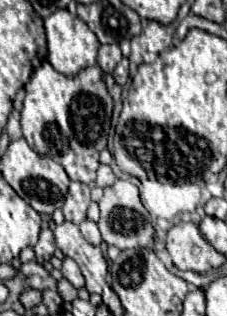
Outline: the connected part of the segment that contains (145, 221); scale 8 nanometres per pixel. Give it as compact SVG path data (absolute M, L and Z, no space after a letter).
M117 179L113 185L109 185L105 189L103 199L99 201L99 209L101 209L101 217L97 221L97 227L107 245L115 245L121 251L125 251L135 247L147 247L155 241L155 227L153 227L151 215L143 207L139 199L139 189L133 183Z

